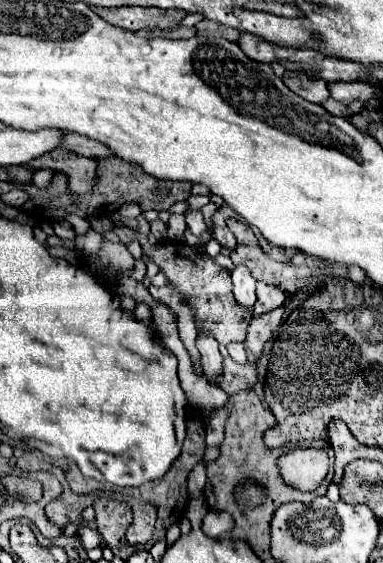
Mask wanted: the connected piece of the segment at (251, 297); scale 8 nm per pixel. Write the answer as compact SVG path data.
M236 267L232 271L232 283L234 283L234 297L236 297L236 303L244 309L252 309L254 303L256 303L256 293L254 293L254 287L256 287L256 281L252 279L252 275L248 273L248 269L244 267Z

